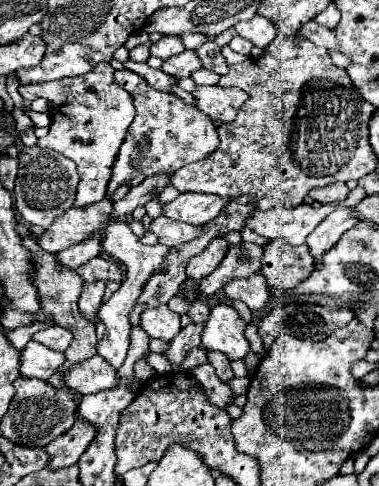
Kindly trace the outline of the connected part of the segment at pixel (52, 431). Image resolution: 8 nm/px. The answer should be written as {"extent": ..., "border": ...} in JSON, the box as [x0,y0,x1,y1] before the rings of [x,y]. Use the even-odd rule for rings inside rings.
{"extent":[1,377,75,447],"border":[[[27,377],[15,379],[13,387],[15,395],[9,405],[9,413],[1,421],[3,437],[29,447],[45,447],[55,437],[71,429],[75,421],[75,401],[69,393],[53,389],[43,379],[27,379]]]}

